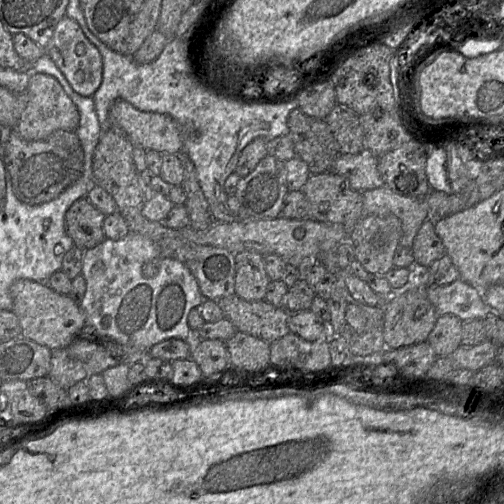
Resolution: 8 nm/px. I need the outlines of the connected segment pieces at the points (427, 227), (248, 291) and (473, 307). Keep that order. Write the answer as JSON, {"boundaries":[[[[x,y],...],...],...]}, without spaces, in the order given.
{"boundaries":[[[[426,220],[423,222],[422,226],[417,232],[417,235],[414,238],[412,244],[412,252],[415,259],[415,267],[417,267],[419,272],[419,278],[421,271],[420,269],[427,269],[432,263],[442,258],[446,254],[443,242],[436,233],[434,220]]],[[[251,251],[235,255],[235,294],[246,301],[264,300],[270,279],[264,256]]],[[[462,279],[444,286],[427,284],[427,295],[439,315],[452,314],[462,321],[484,320],[491,311],[482,290]]]]}

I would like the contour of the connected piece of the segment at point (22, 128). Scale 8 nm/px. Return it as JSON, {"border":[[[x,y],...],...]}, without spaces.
{"border":[[[39,72],[33,73],[26,94],[26,106],[15,125],[16,131],[24,139],[36,141],[44,139],[55,130],[76,130],[80,119],[78,109],[56,78]]]}

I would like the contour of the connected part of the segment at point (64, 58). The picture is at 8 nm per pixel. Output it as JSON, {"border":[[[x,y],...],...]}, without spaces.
{"border":[[[65,15],[56,25],[54,33],[44,49],[76,93],[88,97],[94,95],[103,79],[103,58],[75,20]]]}

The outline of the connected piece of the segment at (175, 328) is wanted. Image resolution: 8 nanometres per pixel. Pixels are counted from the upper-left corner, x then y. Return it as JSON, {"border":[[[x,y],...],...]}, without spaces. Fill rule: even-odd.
{"border":[[[131,231],[122,239],[105,238],[97,246],[84,251],[81,273],[86,292],[80,303],[85,317],[85,325],[80,333],[92,333],[95,338],[138,350],[149,350],[155,344],[171,338],[191,339],[189,313],[199,307],[204,298],[191,271],[178,260],[164,258],[160,247],[151,239]]]}

